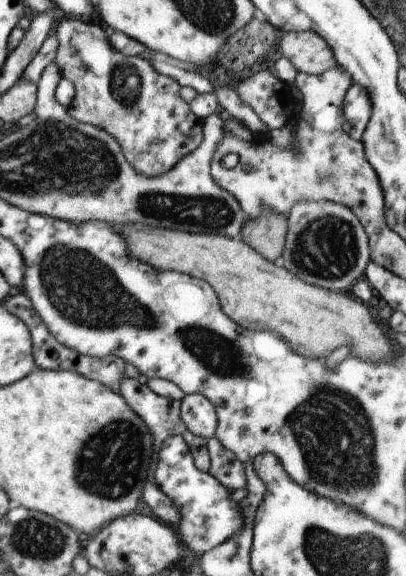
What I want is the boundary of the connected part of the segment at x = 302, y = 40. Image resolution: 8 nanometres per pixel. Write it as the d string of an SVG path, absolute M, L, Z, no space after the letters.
M312 31L285 32L279 39L279 51L297 72L321 75L336 65L328 42Z

